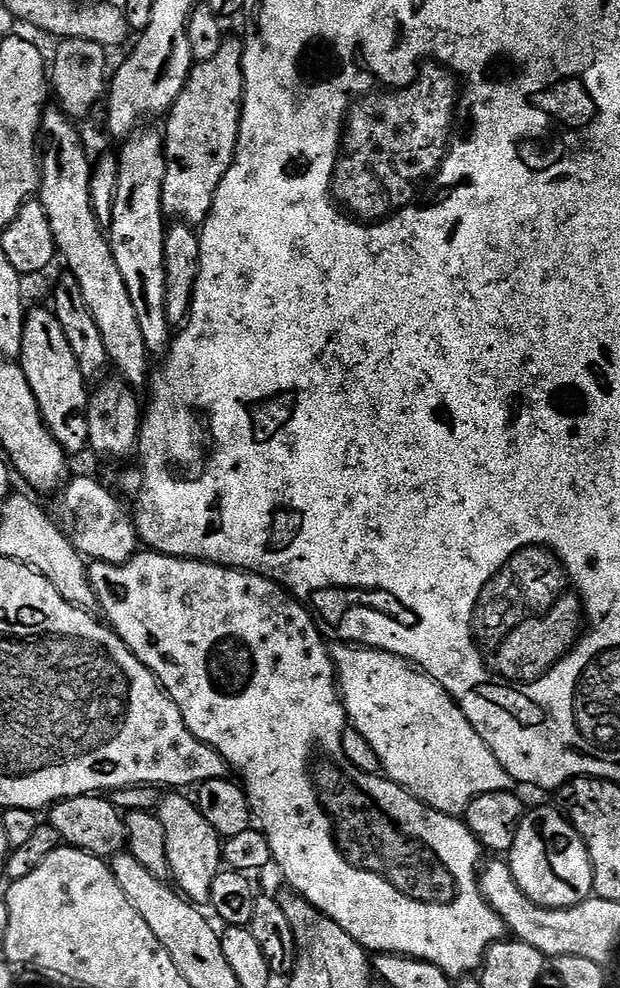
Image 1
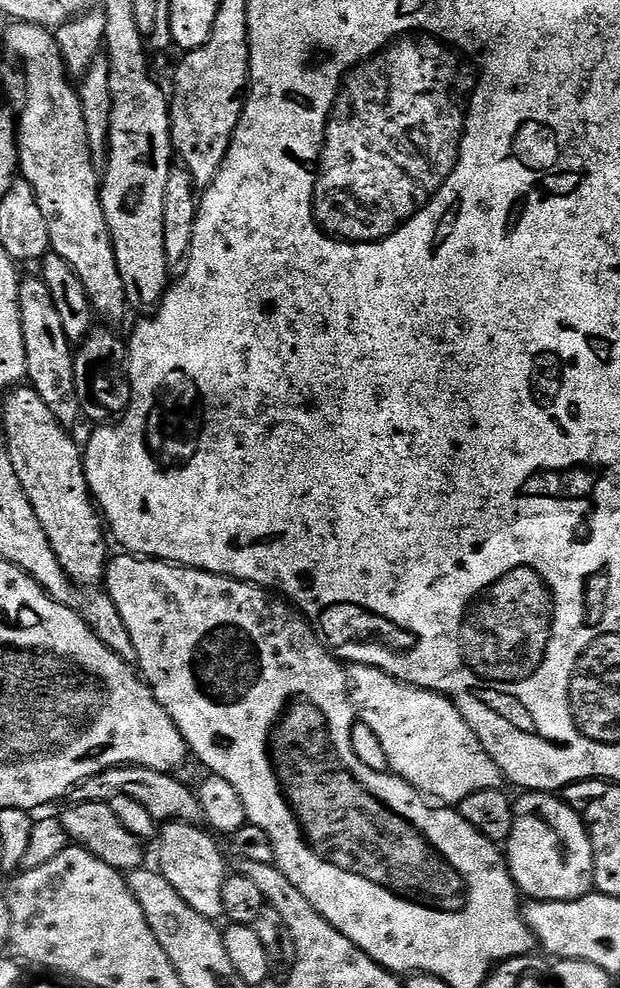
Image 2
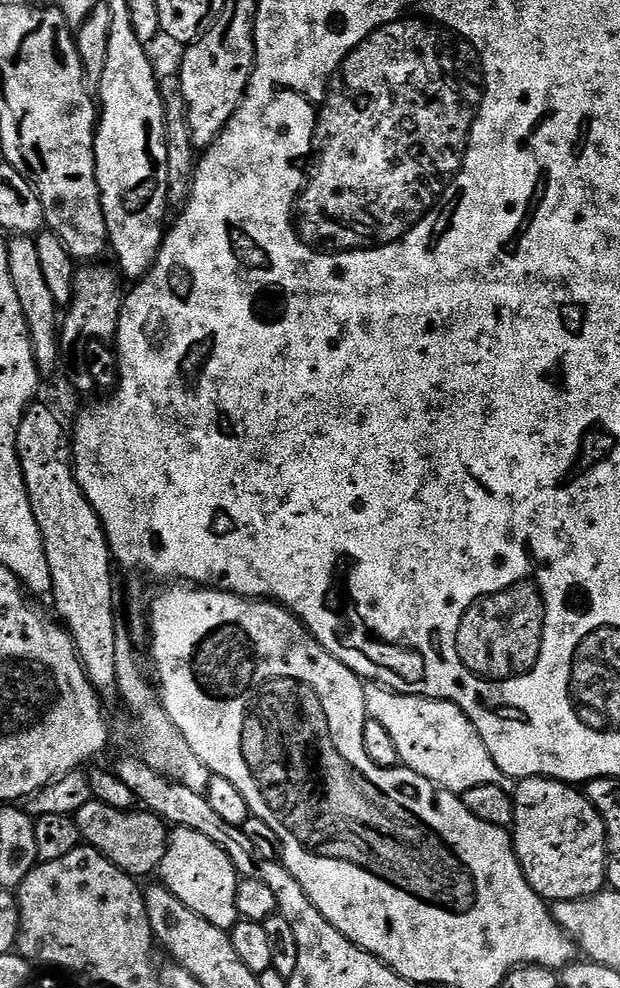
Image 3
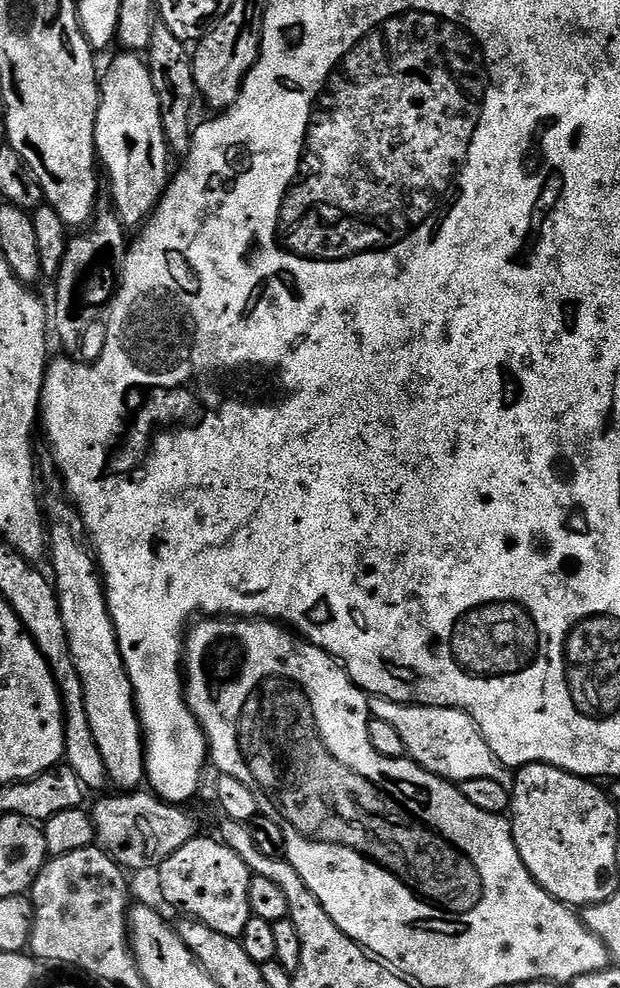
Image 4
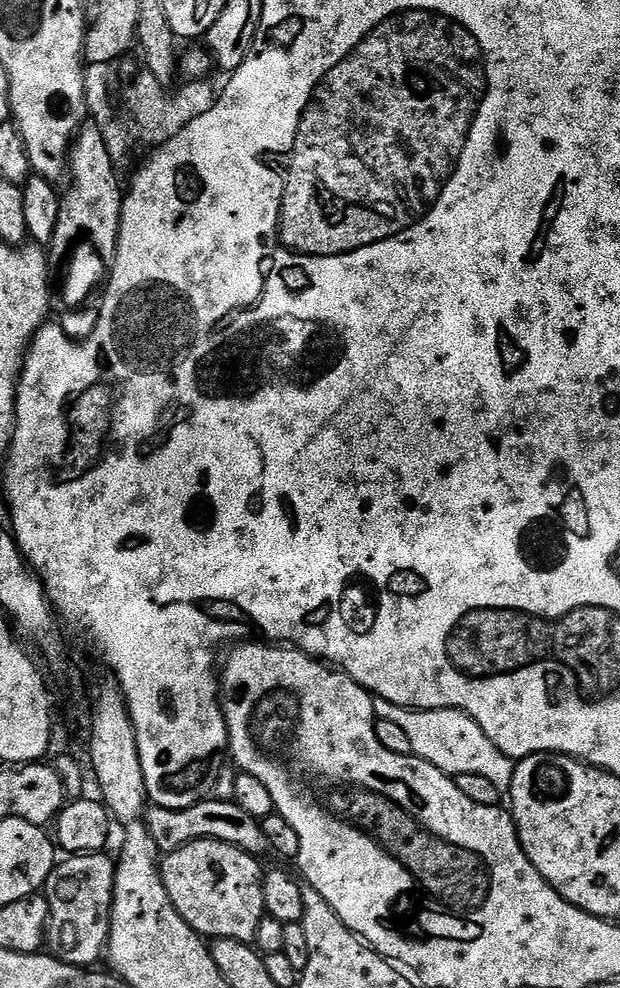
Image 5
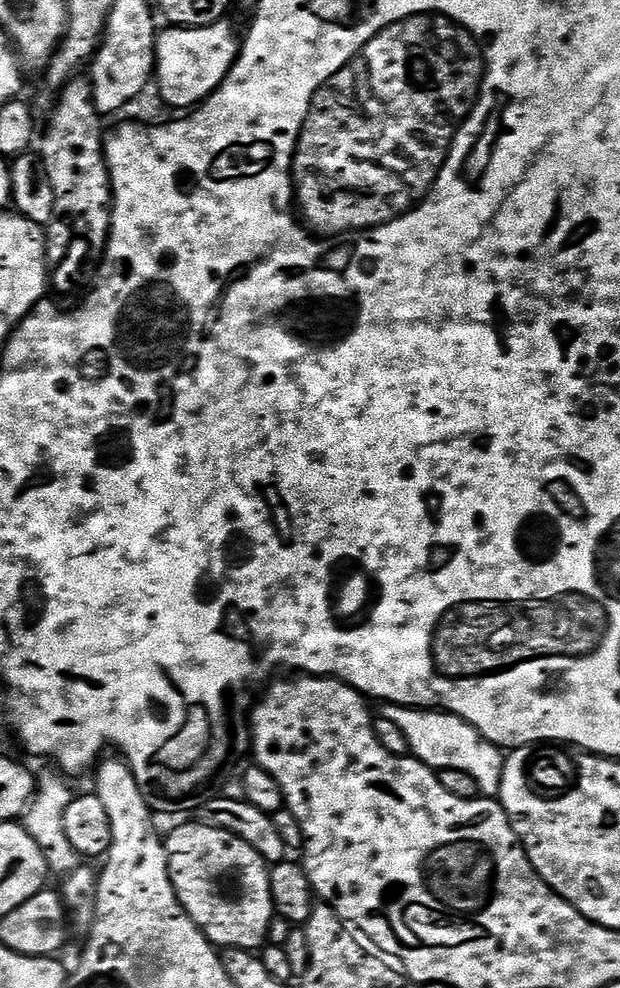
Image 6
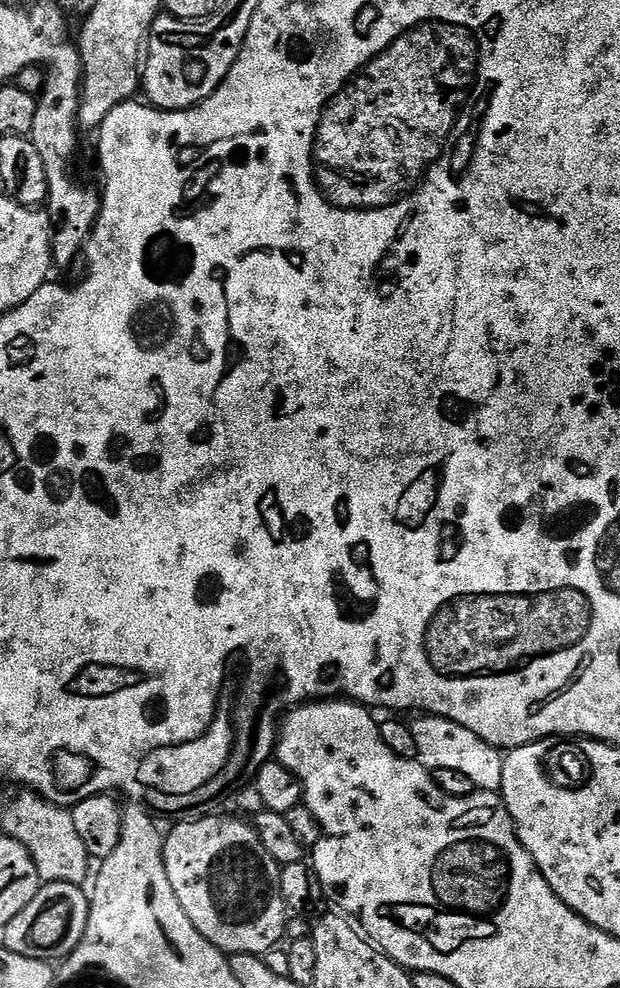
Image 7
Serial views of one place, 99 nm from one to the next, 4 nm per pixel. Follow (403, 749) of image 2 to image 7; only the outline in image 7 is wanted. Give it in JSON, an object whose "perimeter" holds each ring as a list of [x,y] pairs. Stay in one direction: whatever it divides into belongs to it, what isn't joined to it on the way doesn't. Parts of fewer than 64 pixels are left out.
{"perimeter":[[[427,714],[411,721],[414,734],[416,759],[429,770],[458,770],[458,774],[466,774],[470,778],[473,789],[482,792],[499,793],[502,786],[502,766],[504,756],[501,749],[490,746],[478,734],[466,730],[466,726],[458,726],[458,722],[450,722],[441,716]]]}

